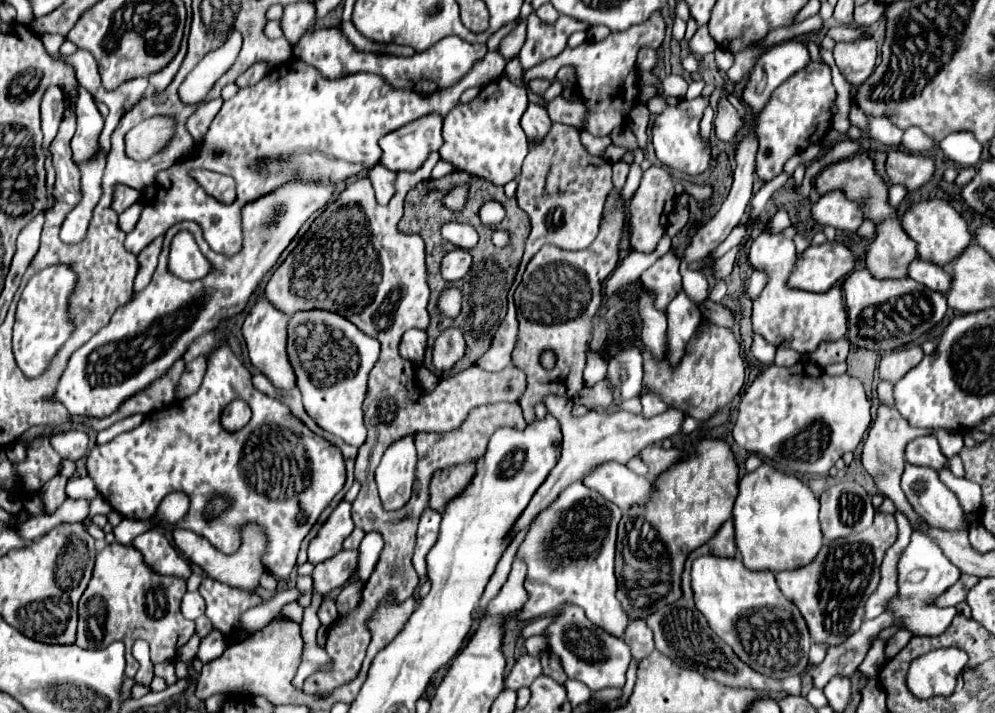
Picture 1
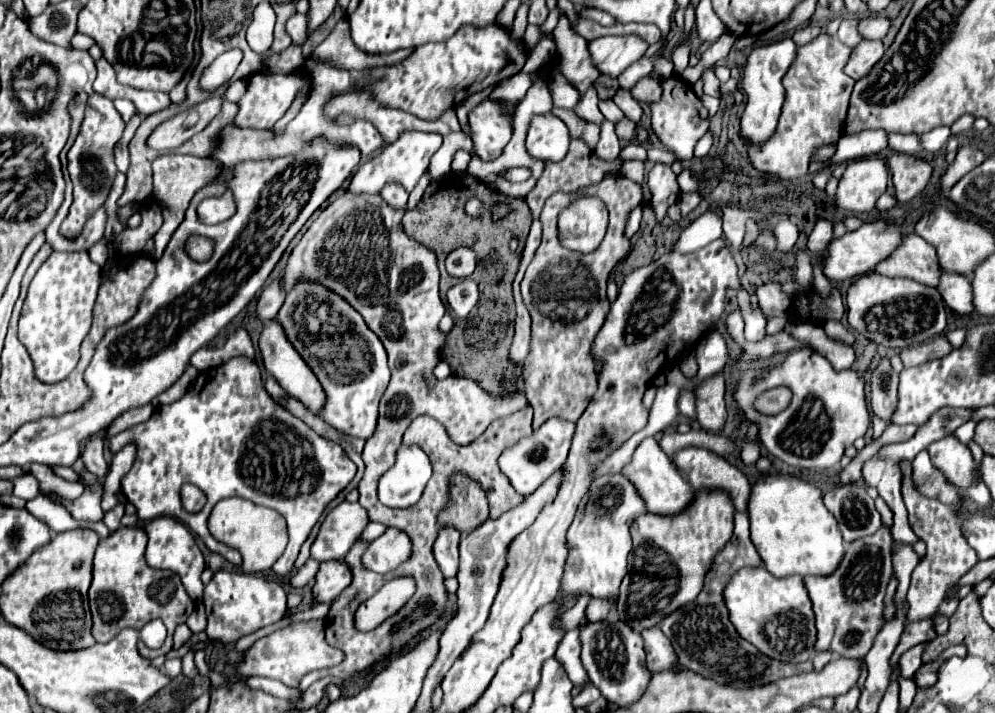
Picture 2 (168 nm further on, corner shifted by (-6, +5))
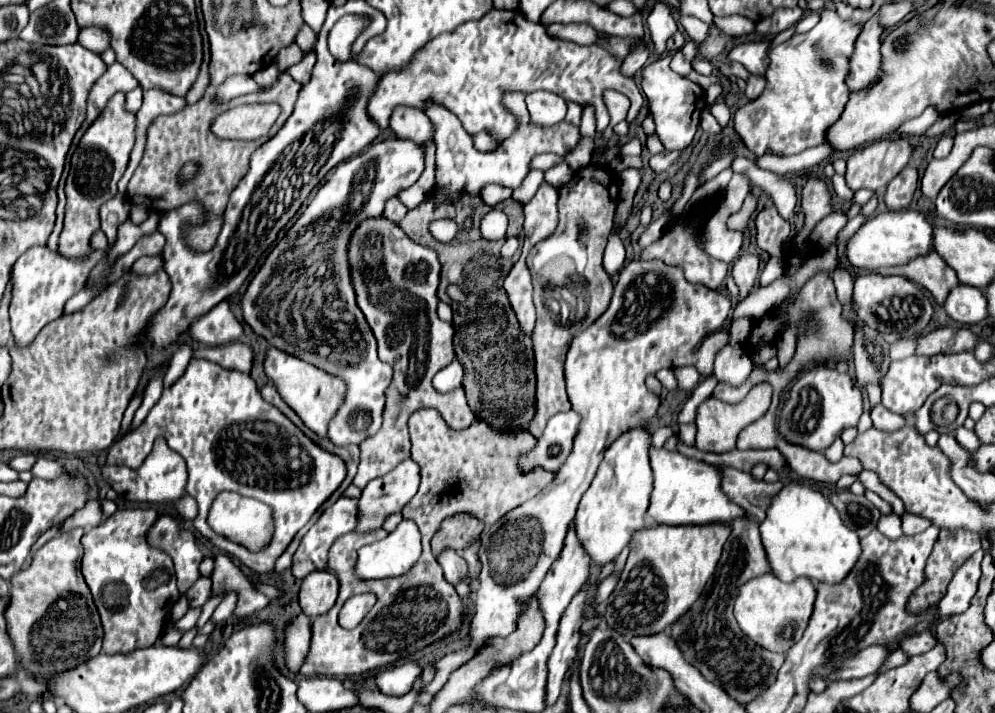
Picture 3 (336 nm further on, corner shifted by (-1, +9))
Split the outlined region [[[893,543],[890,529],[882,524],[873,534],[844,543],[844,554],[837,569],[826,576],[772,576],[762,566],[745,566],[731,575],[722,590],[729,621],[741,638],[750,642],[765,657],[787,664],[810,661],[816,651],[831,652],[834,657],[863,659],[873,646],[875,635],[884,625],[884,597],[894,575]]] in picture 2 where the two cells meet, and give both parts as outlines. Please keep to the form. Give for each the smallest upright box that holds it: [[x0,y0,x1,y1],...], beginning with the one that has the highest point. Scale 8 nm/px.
[[803,524,894,659],[722,566,816,664]]

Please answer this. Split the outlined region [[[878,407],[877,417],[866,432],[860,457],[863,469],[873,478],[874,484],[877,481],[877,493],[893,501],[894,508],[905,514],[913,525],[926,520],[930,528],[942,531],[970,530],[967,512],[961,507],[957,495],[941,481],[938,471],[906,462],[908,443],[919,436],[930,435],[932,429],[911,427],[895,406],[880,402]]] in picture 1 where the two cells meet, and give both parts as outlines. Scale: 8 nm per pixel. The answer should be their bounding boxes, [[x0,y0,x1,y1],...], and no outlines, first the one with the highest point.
[[860,402,933,525],[900,462,970,531]]

